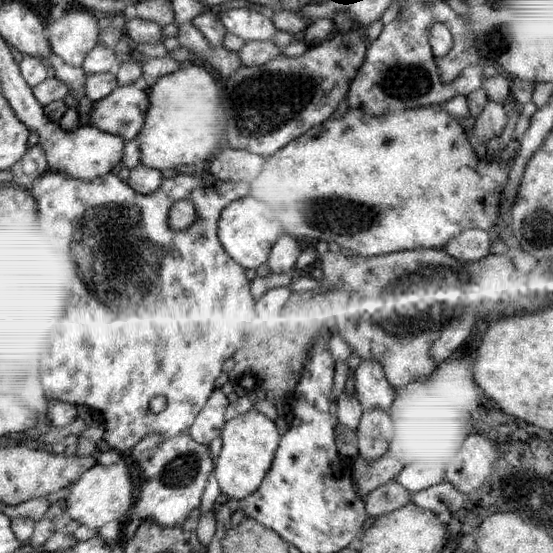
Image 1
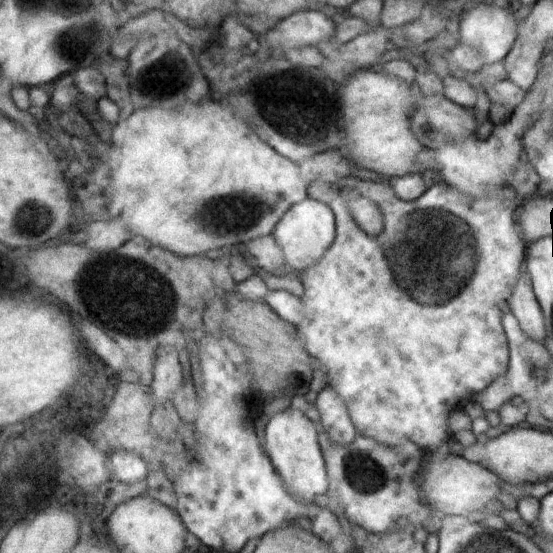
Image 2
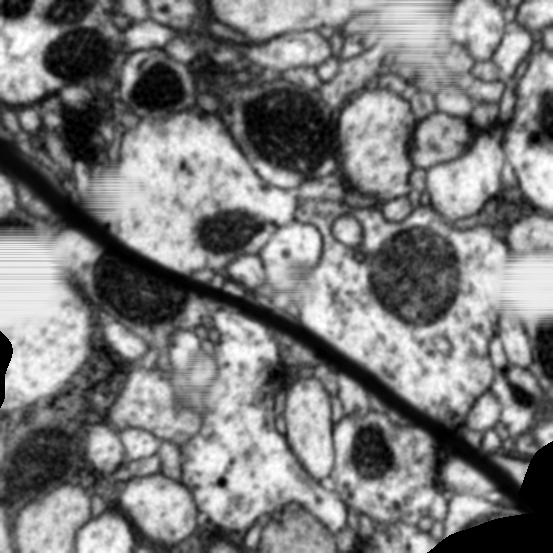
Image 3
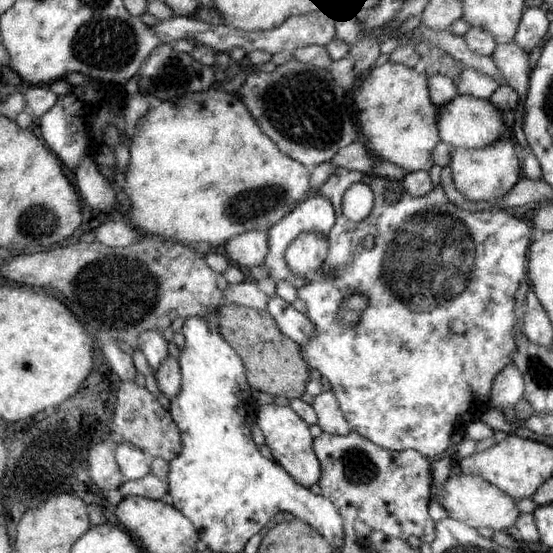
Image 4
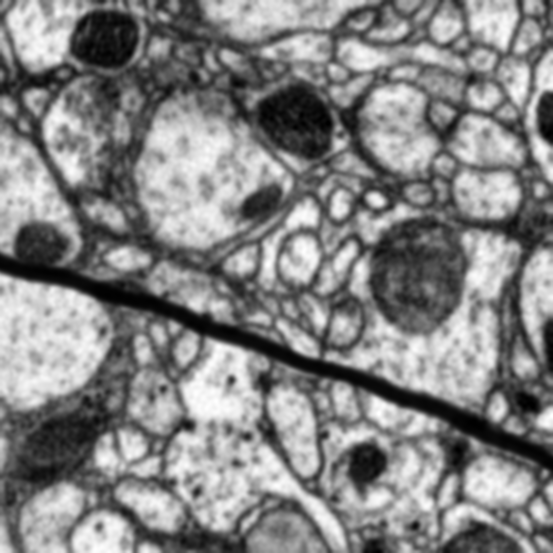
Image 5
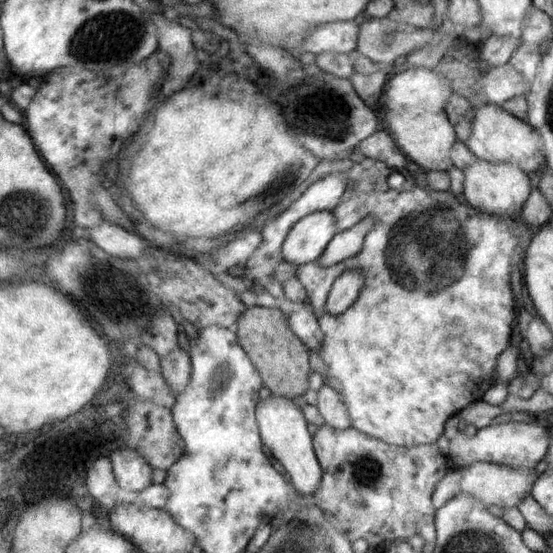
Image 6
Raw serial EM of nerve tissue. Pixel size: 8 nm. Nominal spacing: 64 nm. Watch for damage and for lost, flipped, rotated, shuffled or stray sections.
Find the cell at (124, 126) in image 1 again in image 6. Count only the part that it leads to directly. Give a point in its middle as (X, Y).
(497, 137)

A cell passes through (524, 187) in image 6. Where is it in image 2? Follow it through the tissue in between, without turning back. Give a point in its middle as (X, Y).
(474, 167)

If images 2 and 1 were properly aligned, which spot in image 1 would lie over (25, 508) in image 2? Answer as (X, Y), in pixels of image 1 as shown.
(530, 506)

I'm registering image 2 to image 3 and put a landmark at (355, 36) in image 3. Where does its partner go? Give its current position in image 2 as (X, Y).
(360, 17)

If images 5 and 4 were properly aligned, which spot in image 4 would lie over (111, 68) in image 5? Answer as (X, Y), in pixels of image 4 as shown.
(114, 71)

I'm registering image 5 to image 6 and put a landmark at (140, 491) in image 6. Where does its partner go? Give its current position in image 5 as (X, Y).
(141, 461)

